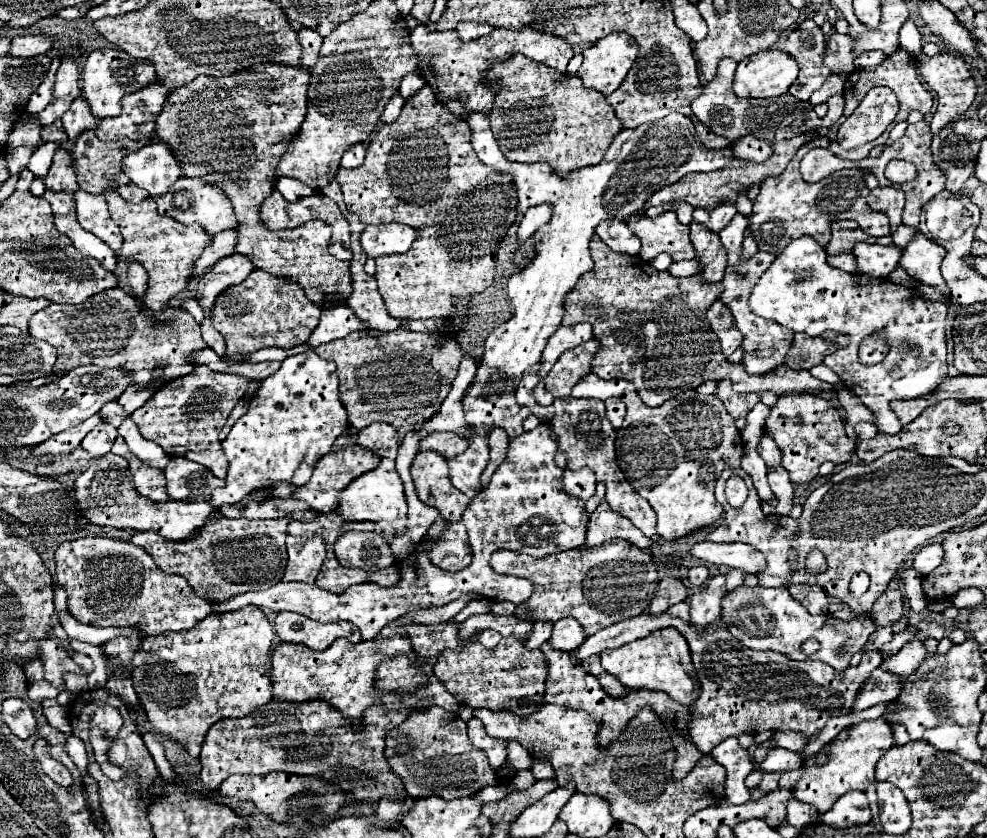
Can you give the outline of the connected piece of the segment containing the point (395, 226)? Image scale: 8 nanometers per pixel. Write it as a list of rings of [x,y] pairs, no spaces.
[[[391,223],[391,227],[367,227],[361,235],[361,245],[369,257],[407,253],[415,235],[415,229],[401,223]]]

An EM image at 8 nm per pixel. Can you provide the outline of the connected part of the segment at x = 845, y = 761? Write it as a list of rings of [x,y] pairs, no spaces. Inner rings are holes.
[[[875,719],[875,721],[861,721],[859,725],[847,727],[843,729],[829,745],[827,749],[827,763],[819,765],[817,763],[817,755],[809,755],[803,759],[803,767],[805,773],[799,779],[799,783],[793,789],[793,795],[797,801],[801,803],[809,803],[813,807],[817,807],[819,813],[825,813],[833,807],[833,803],[845,795],[851,789],[867,789],[871,783],[875,783],[875,765],[877,761],[897,743],[897,745],[905,745],[909,741],[907,731],[903,729],[903,725],[891,725],[883,719]]]

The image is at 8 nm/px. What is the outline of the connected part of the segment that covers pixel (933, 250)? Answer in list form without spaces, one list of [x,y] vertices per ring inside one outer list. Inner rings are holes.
[[[915,233],[915,237],[909,241],[909,245],[901,251],[899,265],[913,279],[917,279],[925,285],[941,287],[945,297],[949,299],[949,289],[941,277],[943,257],[945,257],[945,249],[941,245],[927,239],[923,233]]]

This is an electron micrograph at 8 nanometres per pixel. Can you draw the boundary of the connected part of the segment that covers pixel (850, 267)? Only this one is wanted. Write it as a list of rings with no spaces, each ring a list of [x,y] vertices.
[[[843,253],[843,255],[829,255],[827,257],[827,263],[831,263],[833,267],[837,267],[837,269],[843,269],[843,271],[857,271],[857,267],[855,267],[855,259],[853,259],[853,255],[851,253]]]

